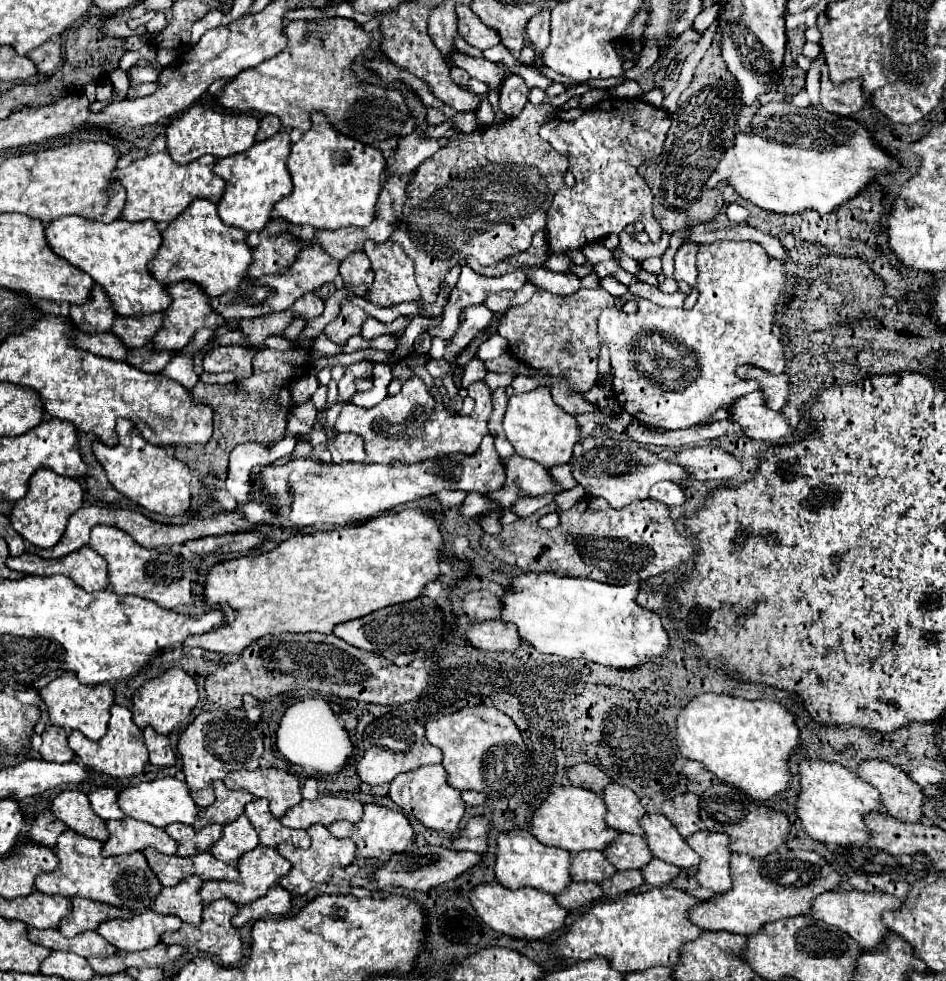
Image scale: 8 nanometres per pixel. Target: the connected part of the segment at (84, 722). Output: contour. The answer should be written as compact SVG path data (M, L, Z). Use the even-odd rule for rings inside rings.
M64 673L52 683L48 683L44 689L40 689L40 697L48 707L50 724L66 729L78 729L88 739L94 739L94 741L106 735L110 707L114 705L114 687L110 683L88 687L78 683L74 673Z

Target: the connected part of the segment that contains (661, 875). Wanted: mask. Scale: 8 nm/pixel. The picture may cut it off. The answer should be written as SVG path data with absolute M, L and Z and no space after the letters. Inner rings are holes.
M652 859L644 869L642 869L642 877L644 883L652 885L652 887L662 887L668 885L674 877L678 877L680 869L676 865L668 865L660 859Z

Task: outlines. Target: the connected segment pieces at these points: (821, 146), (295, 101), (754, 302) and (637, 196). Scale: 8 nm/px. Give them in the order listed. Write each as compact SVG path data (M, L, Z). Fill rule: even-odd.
M772 101L756 111L748 129L736 131L734 145L724 149L724 157L706 185L716 187L718 183L726 183L748 203L772 213L802 213L804 209L830 213L838 205L862 193L874 181L874 177L892 173L896 169L900 169L900 163L894 157L888 157L884 149L876 145L872 133L868 133L868 129L858 121L820 111L812 105L800 109L786 101Z
M340 17L290 21L282 33L286 33L288 47L284 47L276 57L244 69L238 77L228 81L222 95L216 99L218 105L240 113L270 113L276 115L284 127L298 129L302 133L310 129L310 113L320 111L340 133L376 147L390 157L410 113L400 91L356 83L352 63L356 55L370 47L370 33L362 31L354 21Z
M714 241L698 245L696 267L698 301L690 311L682 307L664 309L648 299L636 297L634 301L638 309L634 313L606 307L598 319L600 345L606 345L610 351L614 399L634 419L658 429L674 431L706 423L712 413L724 409L730 401L756 391L756 381L742 381L734 375L738 365L754 365L772 374L780 374L785 368L784 349L778 331L774 329L776 303L782 299L782 291L788 283L782 261L768 257L764 247L752 241Z
M604 99L584 111L578 119L572 121L548 121L540 129L540 137L548 141L558 153L568 155L570 171L574 173L576 185L560 189L554 195L554 201L546 213L546 237L549 249L554 254L564 253L570 249L582 249L590 243L606 239L612 233L622 233L628 225L642 223L644 231L650 235L650 241L660 239L660 225L652 217L652 191L648 183L638 175L638 167L662 153L666 133L670 129L670 113L666 109L656 109L642 99Z

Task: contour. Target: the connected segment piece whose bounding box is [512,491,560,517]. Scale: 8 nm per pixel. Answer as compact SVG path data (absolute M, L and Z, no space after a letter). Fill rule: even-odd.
M560 491L548 493L548 495L544 495L544 497L522 497L522 499L518 499L518 501L512 505L512 511L514 511L518 517L530 517L530 515L534 515L540 507L552 503L558 493L560 493Z

